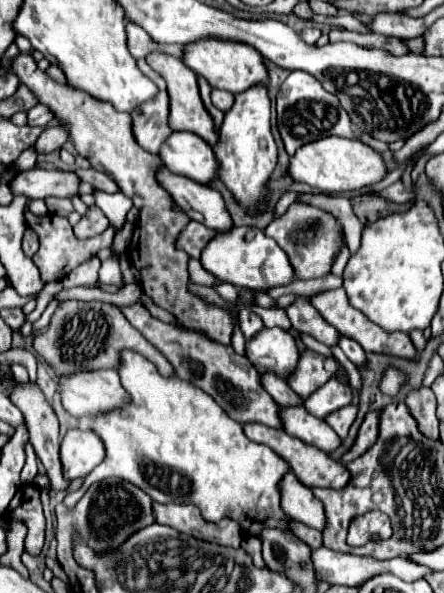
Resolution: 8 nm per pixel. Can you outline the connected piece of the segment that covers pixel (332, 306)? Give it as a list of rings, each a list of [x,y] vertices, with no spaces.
[[[333,289],[333,291],[325,291],[325,293],[319,293],[319,295],[313,295],[311,297],[311,305],[323,315],[323,319],[327,323],[331,323],[341,335],[345,337],[351,337],[355,339],[367,353],[383,353],[383,355],[393,355],[393,357],[399,357],[399,359],[409,359],[409,361],[417,361],[417,351],[409,339],[407,333],[389,333],[389,331],[383,331],[379,325],[375,325],[373,321],[369,321],[363,313],[359,313],[357,309],[353,309],[347,301],[347,293],[345,289]]]

